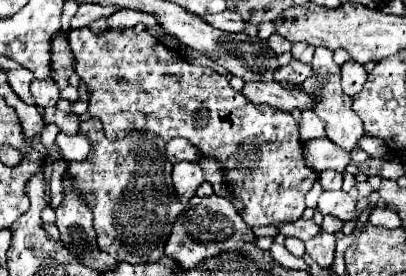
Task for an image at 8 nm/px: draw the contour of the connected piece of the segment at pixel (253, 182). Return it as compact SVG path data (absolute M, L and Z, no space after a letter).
M87 27L73 29L69 43L77 61L77 73L93 89L89 99L91 117L103 121L109 139L125 137L127 131L151 131L157 137L169 141L173 137L189 139L203 155L217 159L223 165L225 177L233 187L233 195L245 203L243 221L247 225L279 225L301 219L305 211L305 195L315 183L315 171L305 165L303 143L299 139L299 129L291 113L279 113L269 105L255 105L243 97L243 93L229 87L229 79L219 75L211 67L193 65L179 51L167 49L149 31L135 33L127 31L103 31L99 35L91 33Z

